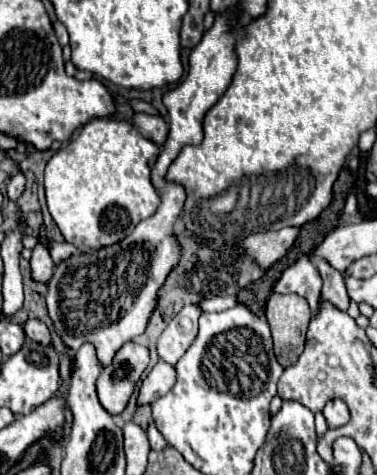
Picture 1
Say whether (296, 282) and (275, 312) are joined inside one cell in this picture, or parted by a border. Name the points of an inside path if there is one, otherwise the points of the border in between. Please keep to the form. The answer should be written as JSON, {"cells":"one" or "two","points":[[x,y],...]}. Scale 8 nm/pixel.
{"cells":"two","points":[[273,292],[283,294],[297,293],[299,296],[305,297],[306,301],[308,301],[309,306],[311,307],[313,314]]}

